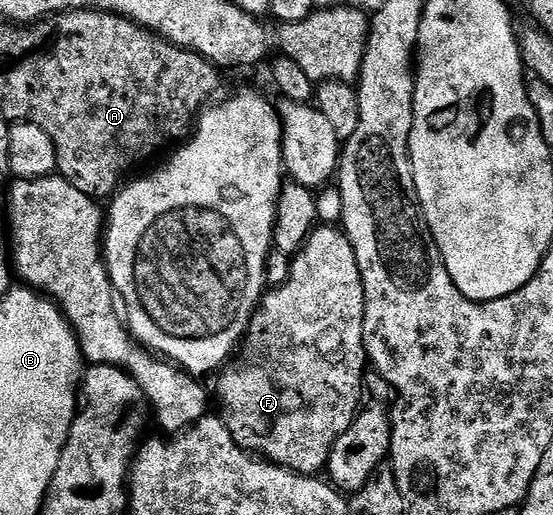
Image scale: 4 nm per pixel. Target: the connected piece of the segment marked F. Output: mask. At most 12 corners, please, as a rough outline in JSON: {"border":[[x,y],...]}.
{"border":[[319,225],[219,383],[242,451],[318,476],[360,414],[365,289]]}

